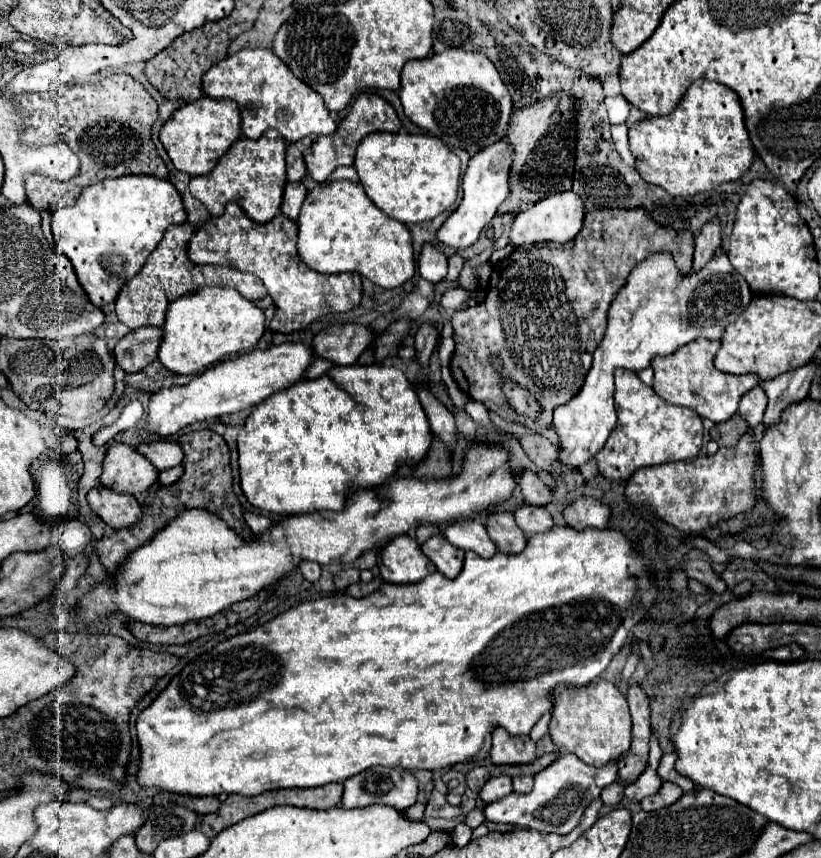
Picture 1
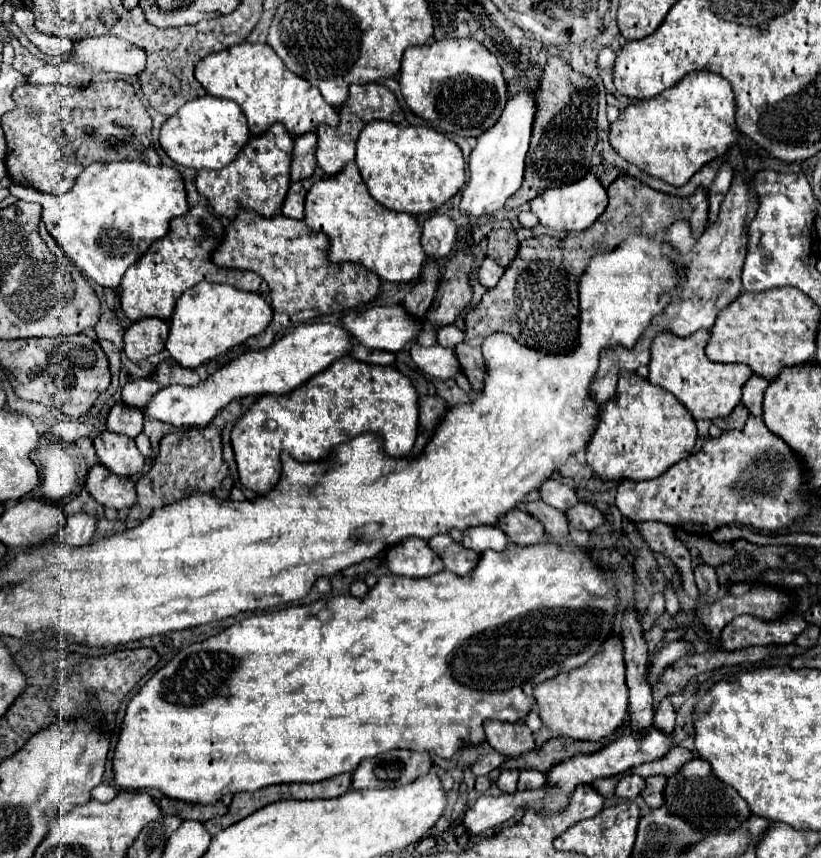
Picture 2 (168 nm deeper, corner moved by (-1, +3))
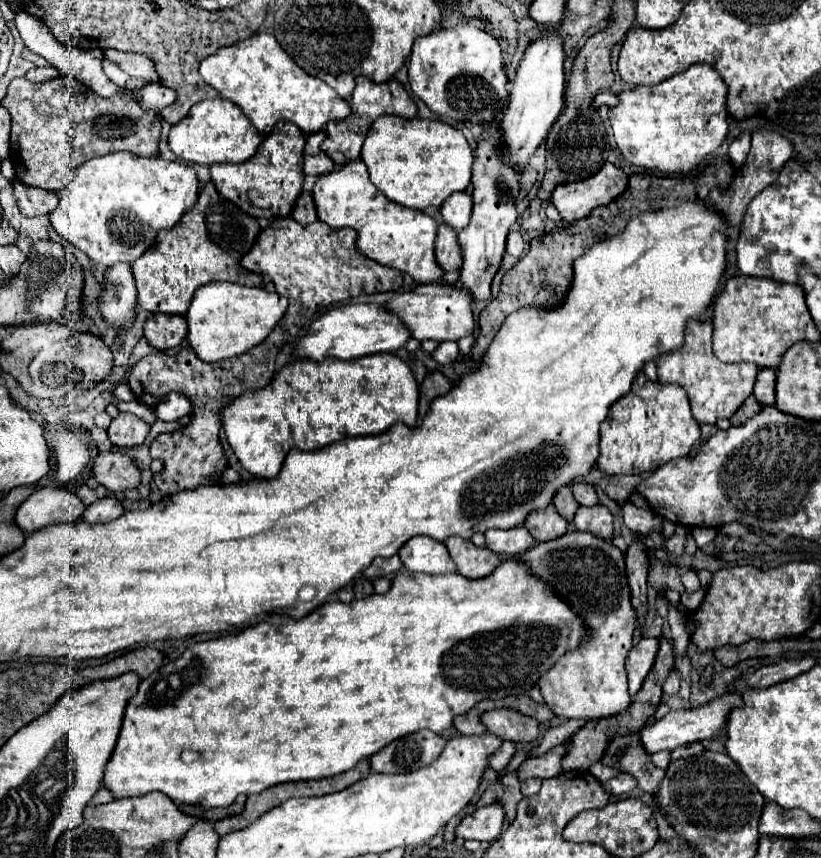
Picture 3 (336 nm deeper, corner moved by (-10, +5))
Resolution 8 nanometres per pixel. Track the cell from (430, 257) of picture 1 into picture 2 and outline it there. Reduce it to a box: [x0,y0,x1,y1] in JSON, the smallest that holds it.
[421,216,457,260]

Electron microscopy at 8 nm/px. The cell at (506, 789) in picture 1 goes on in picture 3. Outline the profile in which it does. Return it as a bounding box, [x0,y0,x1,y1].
[518,742,568,782]

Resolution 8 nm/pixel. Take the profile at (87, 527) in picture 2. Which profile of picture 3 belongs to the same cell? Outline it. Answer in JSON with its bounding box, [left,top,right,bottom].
[82,496,126,524]

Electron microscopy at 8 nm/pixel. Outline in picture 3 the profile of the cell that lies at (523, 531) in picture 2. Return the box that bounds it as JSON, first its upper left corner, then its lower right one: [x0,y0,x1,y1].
[524,504,568,542]

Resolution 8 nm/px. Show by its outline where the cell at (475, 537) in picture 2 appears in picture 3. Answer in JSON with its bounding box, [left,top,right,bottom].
[486,526,534,554]

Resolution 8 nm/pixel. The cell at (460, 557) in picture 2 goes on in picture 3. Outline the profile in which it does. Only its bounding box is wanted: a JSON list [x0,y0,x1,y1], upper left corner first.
[446,536,502,580]

